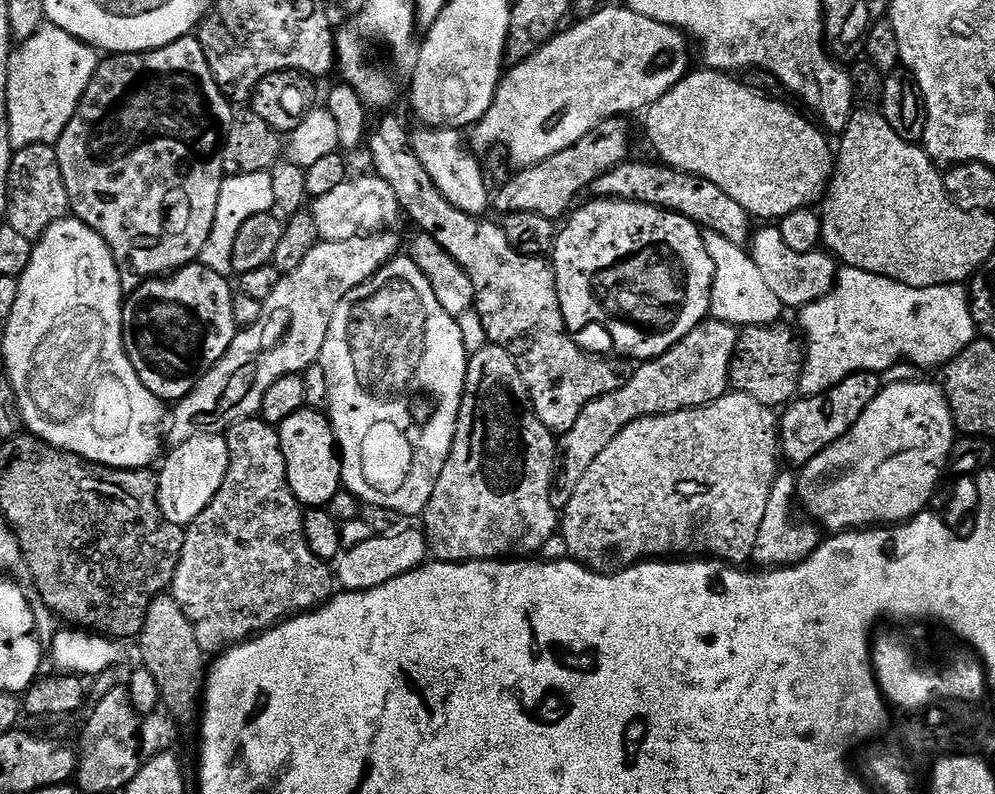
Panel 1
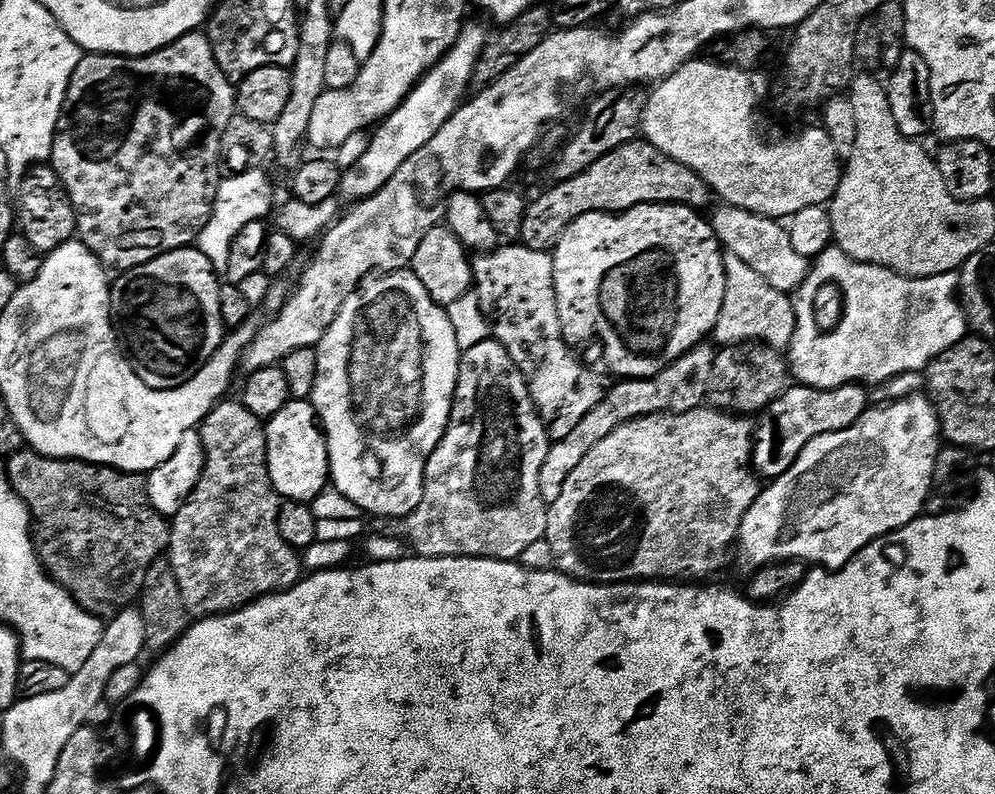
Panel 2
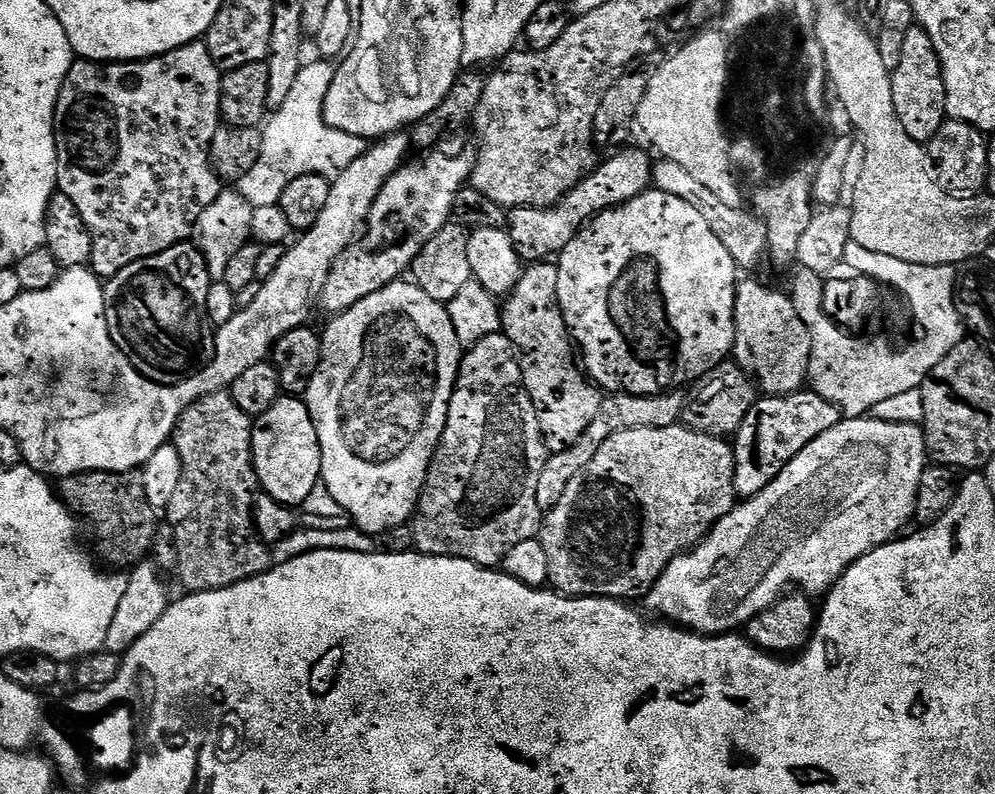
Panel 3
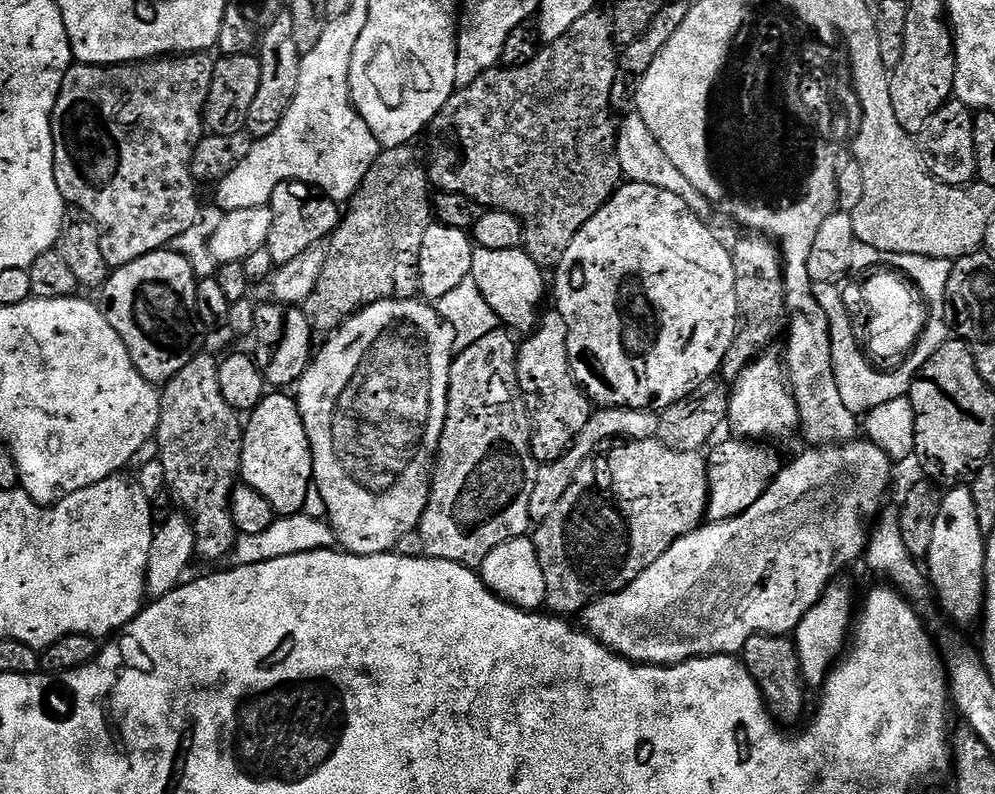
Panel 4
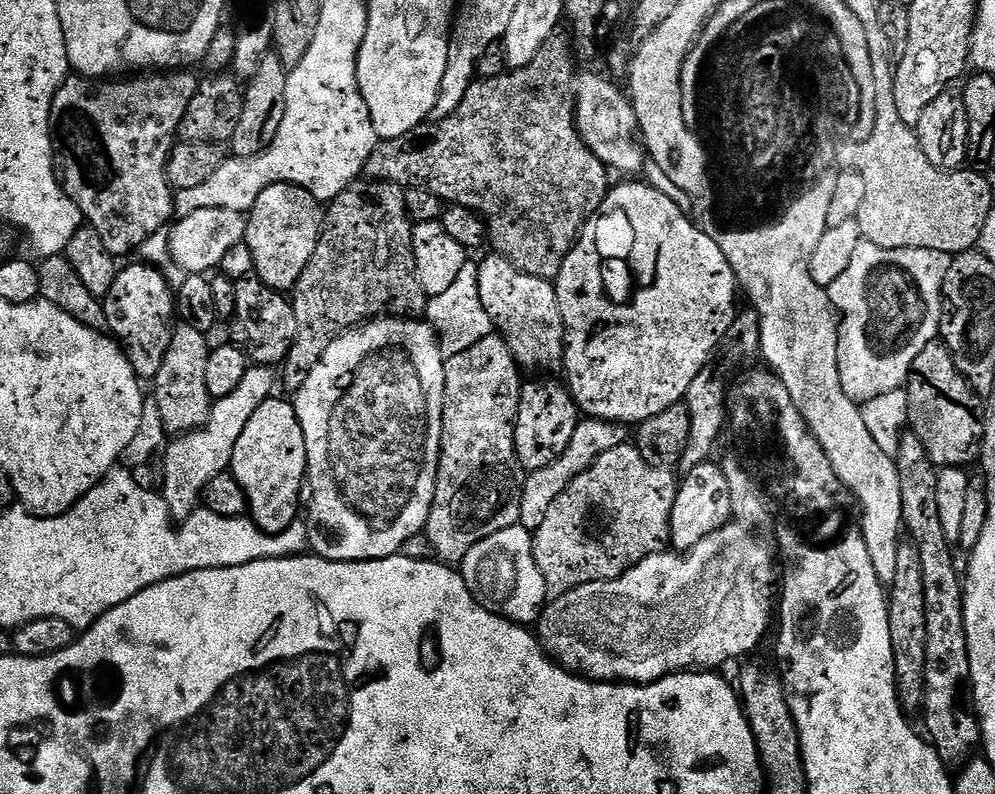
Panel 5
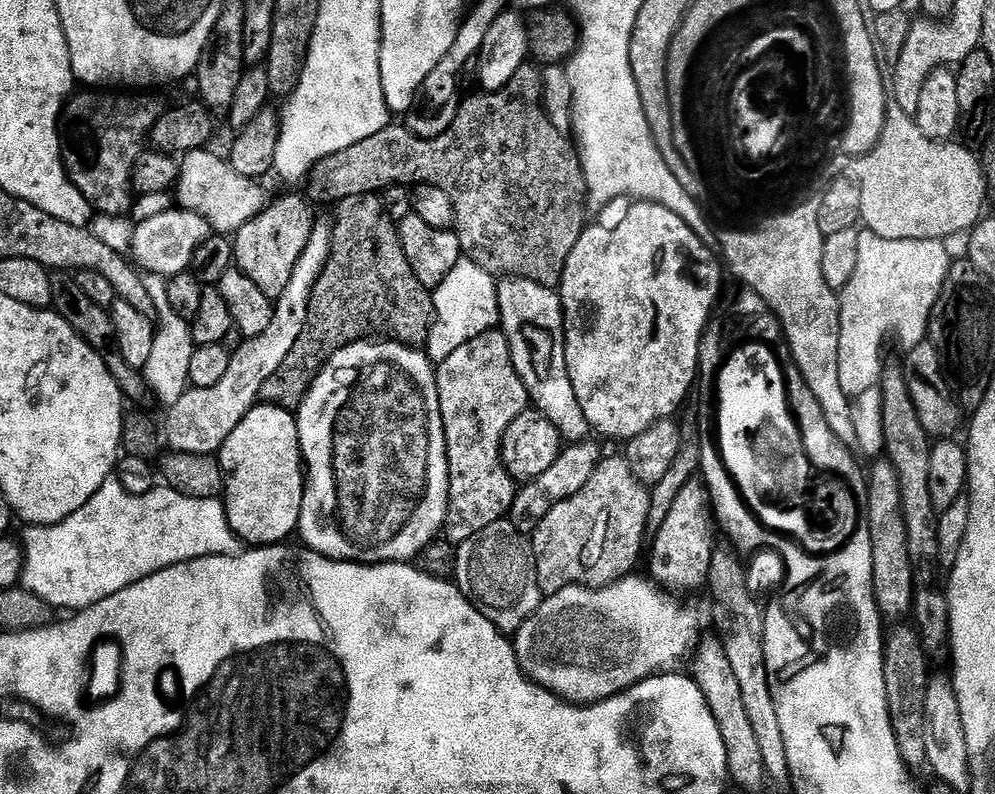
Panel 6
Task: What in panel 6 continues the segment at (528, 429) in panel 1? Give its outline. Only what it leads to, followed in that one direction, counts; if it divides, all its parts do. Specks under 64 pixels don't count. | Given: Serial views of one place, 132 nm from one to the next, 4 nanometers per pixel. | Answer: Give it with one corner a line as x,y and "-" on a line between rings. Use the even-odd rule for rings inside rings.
502,330
483,332
458,346
435,371
448,455
448,513
442,532
458,546
512,511
518,484
502,470
500,443
510,422
525,412
530,401
518,370
514,370
510,342

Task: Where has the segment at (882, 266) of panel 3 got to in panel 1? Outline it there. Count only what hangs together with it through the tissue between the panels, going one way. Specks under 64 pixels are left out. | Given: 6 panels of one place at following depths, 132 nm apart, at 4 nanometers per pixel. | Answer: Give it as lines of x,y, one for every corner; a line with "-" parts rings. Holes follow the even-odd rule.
847,266
839,269
835,288
822,299
812,304
805,304
799,309
798,316
803,335
812,336
810,354
804,357
804,369
800,379
801,397
821,396
823,392
830,390
835,384
841,384
855,372
882,374
887,368
893,368
901,362
914,364
921,370
936,367
939,369
958,354
962,354
962,350
966,350
966,346
970,346
978,336
976,323
972,317
970,292
964,284
915,288
885,276

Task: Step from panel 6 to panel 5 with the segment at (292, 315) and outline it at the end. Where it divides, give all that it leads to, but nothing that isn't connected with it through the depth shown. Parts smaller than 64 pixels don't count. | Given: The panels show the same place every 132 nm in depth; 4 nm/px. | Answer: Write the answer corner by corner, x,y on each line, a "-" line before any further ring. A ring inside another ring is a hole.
249,367
246,378
234,390
234,394
226,394
226,398
215,401
208,415
208,422
196,428
193,432
186,432
175,437
163,449
162,457
165,464
165,484
162,495
166,506
170,510
173,521
183,522
190,518
190,514
201,507
204,488
218,478
218,474
229,471
234,458
234,446
238,446
238,438
242,438
242,430
246,430
246,422
250,422
254,410
262,406
273,395
272,387
278,384
271,367

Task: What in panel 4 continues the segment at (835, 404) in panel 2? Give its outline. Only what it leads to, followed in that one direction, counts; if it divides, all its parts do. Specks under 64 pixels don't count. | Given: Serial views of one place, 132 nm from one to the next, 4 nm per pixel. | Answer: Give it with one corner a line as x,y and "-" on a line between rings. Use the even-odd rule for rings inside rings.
743,438
731,439
724,440
721,444
713,443
706,456
708,461
708,511
706,516
713,524
726,522
730,518
750,510
750,506
754,506
754,502
758,502
758,498
762,498
762,494
768,488
768,485
776,479
776,473
782,467
782,460
776,457
774,449
767,448
772,447
767,443
753,442

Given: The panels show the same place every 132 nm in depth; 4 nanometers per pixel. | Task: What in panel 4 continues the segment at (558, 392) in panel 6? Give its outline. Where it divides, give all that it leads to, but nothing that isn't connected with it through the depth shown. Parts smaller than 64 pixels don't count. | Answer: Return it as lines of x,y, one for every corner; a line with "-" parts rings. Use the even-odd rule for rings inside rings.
523,247
514,250
476,248
472,253
470,278
478,290
482,290
482,298
486,298
487,305
497,315
499,323
513,333
527,334
536,327
542,315
540,303
544,300
544,276
545,269
538,267

